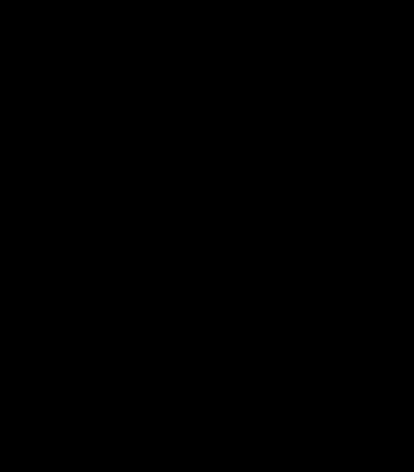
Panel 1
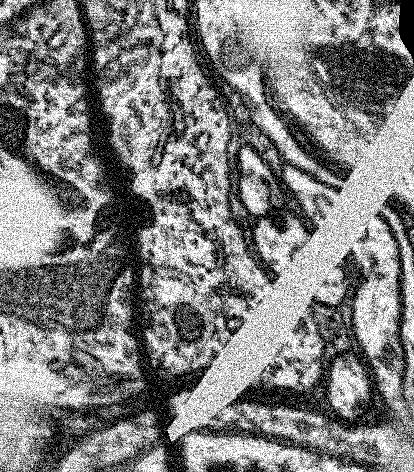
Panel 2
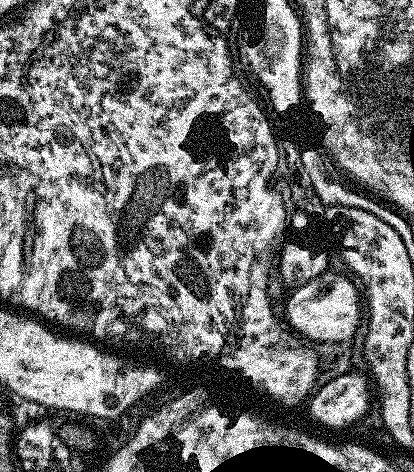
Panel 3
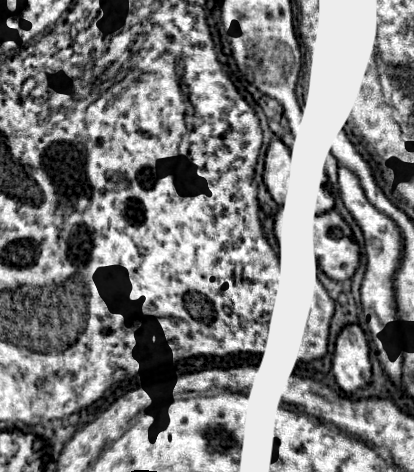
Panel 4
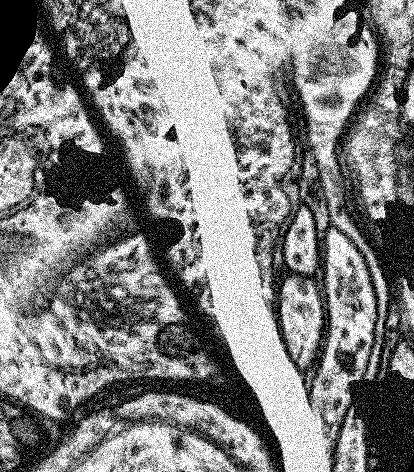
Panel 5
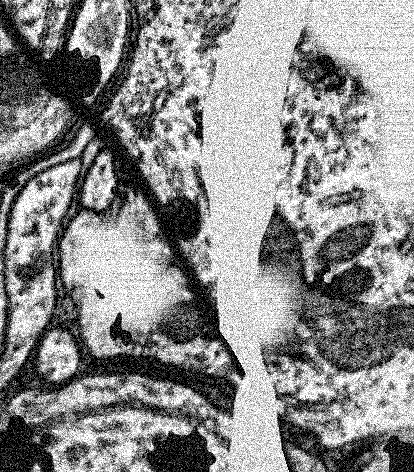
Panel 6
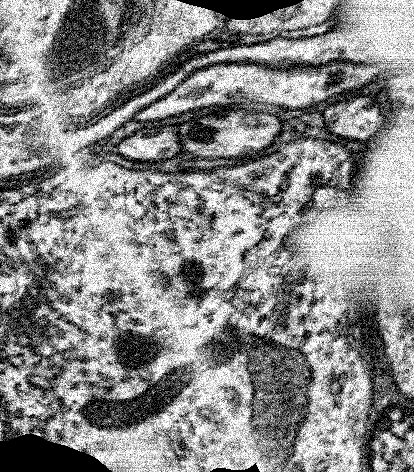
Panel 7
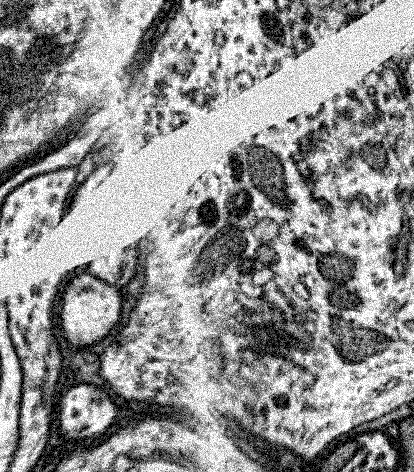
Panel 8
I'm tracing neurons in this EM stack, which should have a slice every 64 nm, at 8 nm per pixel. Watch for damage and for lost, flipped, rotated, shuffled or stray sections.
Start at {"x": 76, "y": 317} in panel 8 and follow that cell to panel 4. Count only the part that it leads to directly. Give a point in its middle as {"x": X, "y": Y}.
{"x": 328, "y": 238}

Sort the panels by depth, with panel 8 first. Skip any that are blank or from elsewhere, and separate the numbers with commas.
8, 3, 5, 6, 2, 7, 4

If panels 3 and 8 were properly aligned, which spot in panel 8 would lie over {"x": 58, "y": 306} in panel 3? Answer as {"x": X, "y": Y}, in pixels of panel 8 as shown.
{"x": 358, "y": 314}

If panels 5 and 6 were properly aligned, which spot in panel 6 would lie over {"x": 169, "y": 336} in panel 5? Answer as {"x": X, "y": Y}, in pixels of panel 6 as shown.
{"x": 190, "y": 322}

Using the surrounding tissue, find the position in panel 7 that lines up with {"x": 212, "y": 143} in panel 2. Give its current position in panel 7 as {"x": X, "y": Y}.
{"x": 115, "y": 180}

